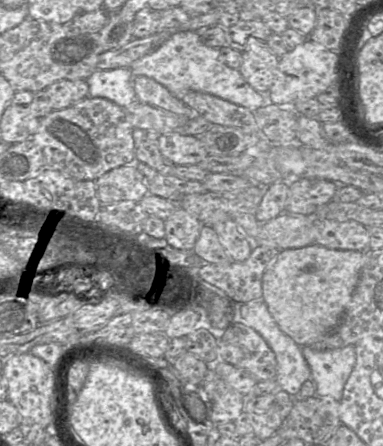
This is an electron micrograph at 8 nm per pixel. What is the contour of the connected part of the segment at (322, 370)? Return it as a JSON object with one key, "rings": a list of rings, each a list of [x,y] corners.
{"rings":[[[305,346],[302,354],[311,370],[317,396],[330,396],[340,401],[344,386],[356,363],[355,346],[319,350]]]}

